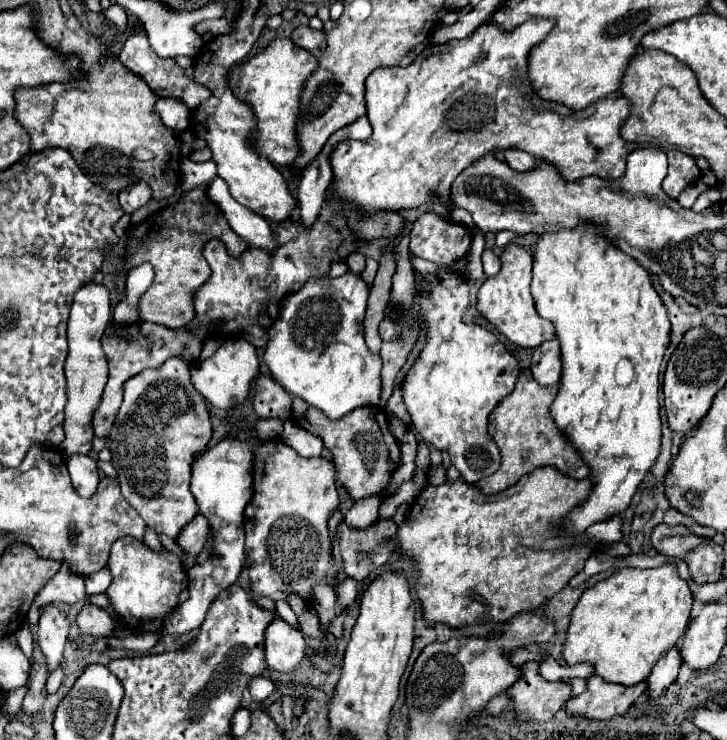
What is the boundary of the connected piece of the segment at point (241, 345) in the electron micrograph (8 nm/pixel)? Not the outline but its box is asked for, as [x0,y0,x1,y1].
[190,337,260,409]

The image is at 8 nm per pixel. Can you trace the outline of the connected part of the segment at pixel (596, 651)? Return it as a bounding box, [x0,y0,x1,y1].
[562,563,694,687]

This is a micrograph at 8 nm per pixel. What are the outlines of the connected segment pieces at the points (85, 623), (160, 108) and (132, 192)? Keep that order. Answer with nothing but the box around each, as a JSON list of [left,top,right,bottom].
[[76,603,114,637],[156,99,190,135],[118,181,152,213]]

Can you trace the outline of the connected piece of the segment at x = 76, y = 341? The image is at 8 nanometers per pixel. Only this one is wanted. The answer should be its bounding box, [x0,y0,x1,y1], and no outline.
[60,281,110,455]

